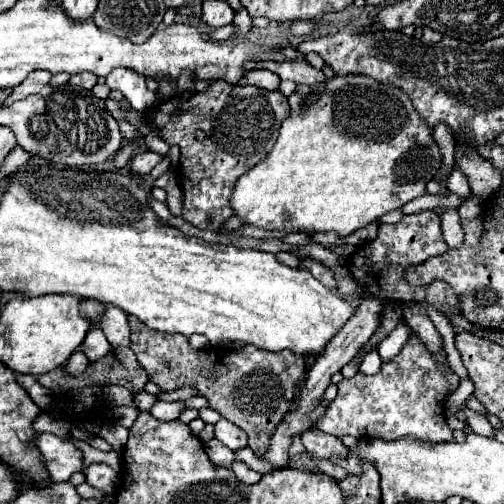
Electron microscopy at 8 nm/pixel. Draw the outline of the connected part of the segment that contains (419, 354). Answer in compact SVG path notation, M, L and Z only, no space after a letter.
M410 337L404 349L388 363L382 363L382 369L378 375L362 375L356 373L352 379L342 379L338 383L338 395L328 405L328 413L324 419L346 419L346 433L356 435L368 435L372 439L384 439L384 441L396 441L402 437L414 437L422 443L446 443L454 441L452 429L446 425L444 417L444 403L440 397L446 397L448 383L444 379L444 373L432 359L432 355L426 351L422 341L418 337Z

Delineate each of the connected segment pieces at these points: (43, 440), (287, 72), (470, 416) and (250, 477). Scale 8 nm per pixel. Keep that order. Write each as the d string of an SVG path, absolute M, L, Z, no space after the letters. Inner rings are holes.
M42 433L36 435L32 443L40 451L52 481L68 481L72 473L82 471L82 453L68 439Z
M260 61L260 65L256 65L256 69L270 69L272 73L276 73L280 79L290 79L294 83L304 83L304 85L316 85L316 83L324 83L326 77L322 71L316 71L312 65L308 65L306 61Z
M460 407L458 413L460 413L458 417L466 419L468 427L470 427L474 433L478 433L478 435L494 435L494 429L492 429L492 425L488 423L488 419L486 419L484 415L480 415L480 413L476 413L476 411L468 409L468 407Z
M234 461L234 475L242 481L242 483L246 483L246 485L252 485L252 483L256 483L256 481L260 481L260 473L256 473L256 471L252 471L250 467L246 467L244 463L238 463L238 461Z

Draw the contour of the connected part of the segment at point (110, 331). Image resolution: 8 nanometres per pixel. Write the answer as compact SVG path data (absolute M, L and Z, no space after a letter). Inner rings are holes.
M108 305L100 319L100 329L104 331L112 347L130 345L130 323L128 323L128 315L122 309Z

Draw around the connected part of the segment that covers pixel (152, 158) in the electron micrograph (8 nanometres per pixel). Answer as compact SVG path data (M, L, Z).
M144 151L140 155L134 155L130 159L130 173L134 173L134 175L146 175L146 173L152 171L152 167L158 161L162 161L162 155L152 153L152 151Z

